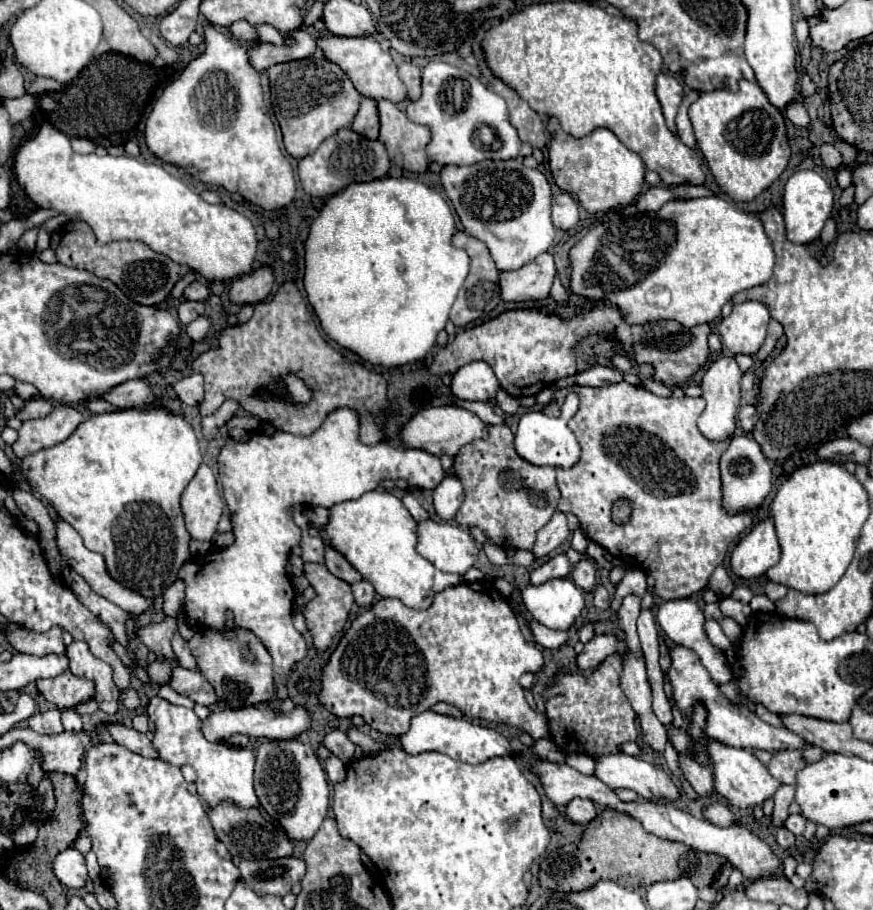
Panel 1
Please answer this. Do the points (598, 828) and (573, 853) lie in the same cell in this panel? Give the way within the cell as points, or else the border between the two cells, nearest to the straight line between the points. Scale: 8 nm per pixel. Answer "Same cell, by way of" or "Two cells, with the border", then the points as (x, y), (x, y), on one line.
Same cell, by way of (578, 853)

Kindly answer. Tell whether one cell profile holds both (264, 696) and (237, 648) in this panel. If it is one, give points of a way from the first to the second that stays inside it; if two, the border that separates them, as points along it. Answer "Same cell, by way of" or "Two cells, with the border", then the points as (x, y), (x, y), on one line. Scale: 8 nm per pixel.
Same cell, by way of (260, 691), (240, 669)

